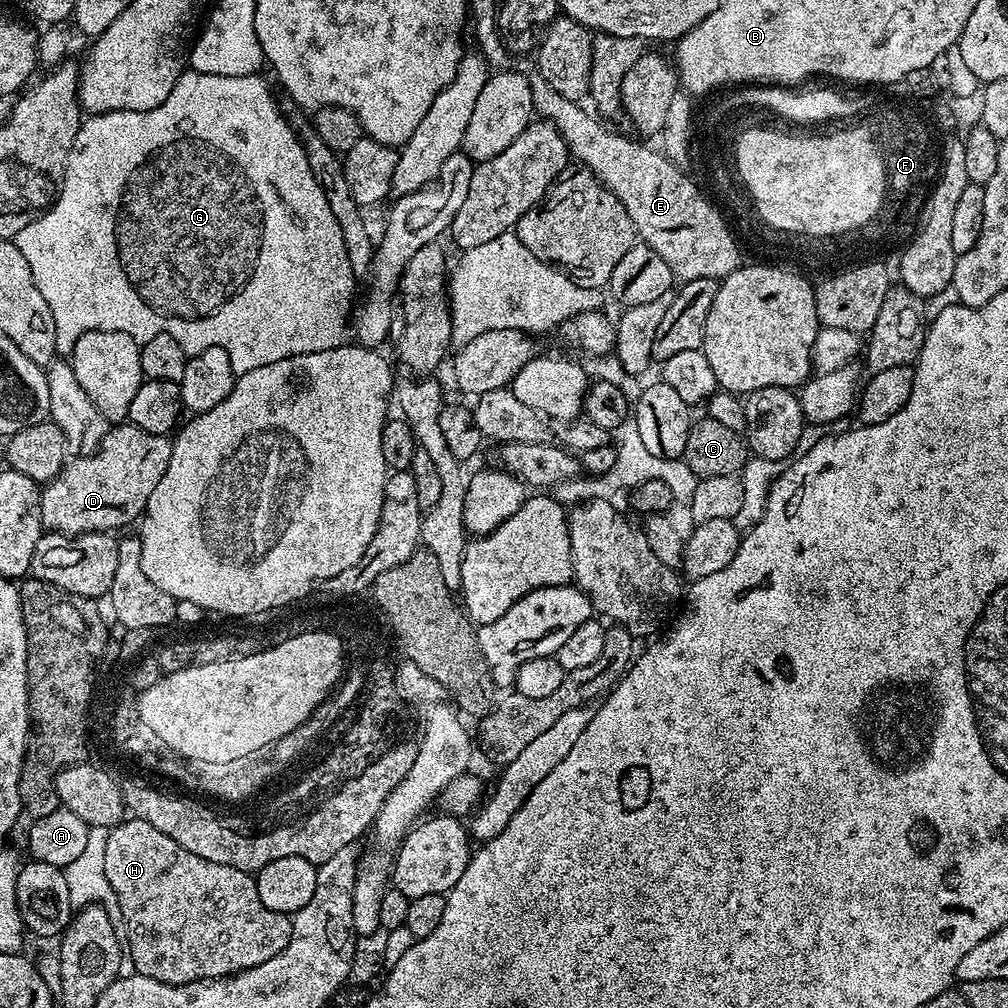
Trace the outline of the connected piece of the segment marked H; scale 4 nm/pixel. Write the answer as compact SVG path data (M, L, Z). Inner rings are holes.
M135 818L121 820L108 833L104 861L106 862L106 878L118 898L120 920L122 925L124 924L125 933L123 932L123 935L126 937L126 956L127 959L128 956L132 959L132 964L136 967L133 969L139 975L149 976L158 982L166 982L167 984L216 980L219 976L234 976L237 972L244 972L248 968L253 968L274 958L274 954L281 952L290 942L292 916L283 912L271 912L262 902L262 898L258 898L258 886L249 873L230 866L218 866L218 862L206 862L206 858L198 858L198 854L190 854L190 850L178 846L178 842L174 842L174 838L166 838L166 834L162 834L162 830L154 830L154 826L150 826L150 822L142 822Z

